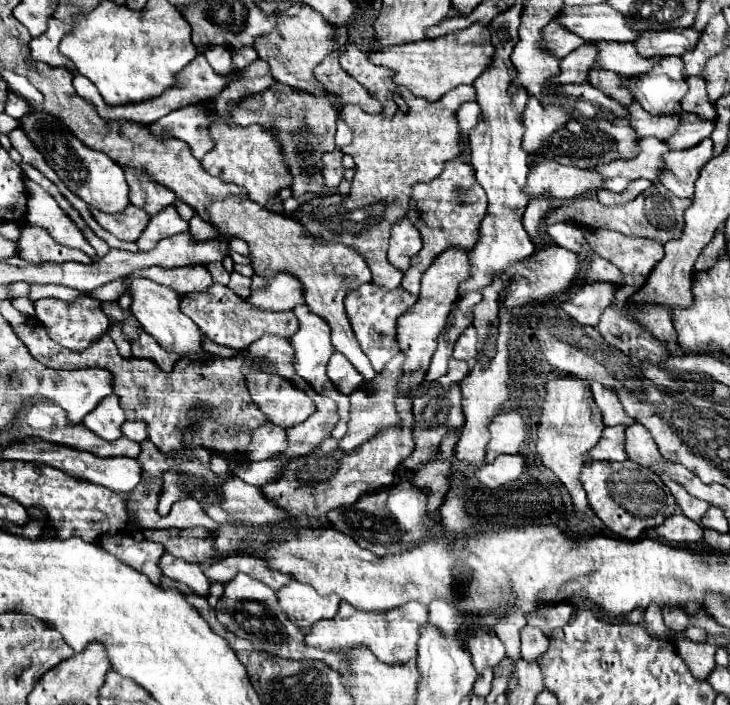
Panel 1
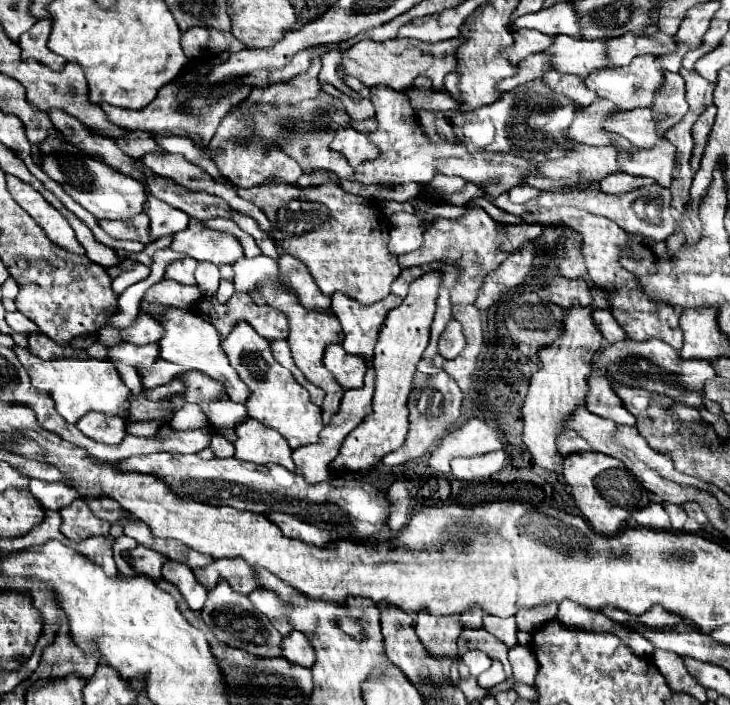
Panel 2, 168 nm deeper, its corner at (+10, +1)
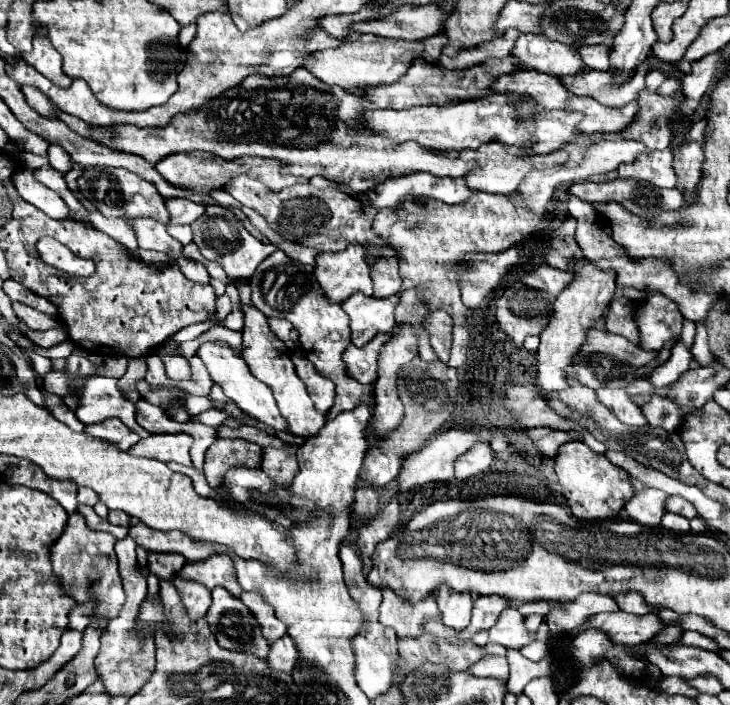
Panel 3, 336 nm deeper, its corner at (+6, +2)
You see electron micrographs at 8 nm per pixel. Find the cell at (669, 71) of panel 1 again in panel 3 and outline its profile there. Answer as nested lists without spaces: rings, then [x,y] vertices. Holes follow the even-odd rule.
[[[645,60],[639,64],[635,74],[629,78],[629,82],[615,86],[613,84],[613,72],[599,72],[599,70],[585,70],[577,76],[563,76],[565,84],[569,84],[569,92],[575,96],[591,96],[597,102],[611,106],[611,108],[621,108],[633,100],[637,100],[639,92],[645,88],[645,76],[651,68],[651,62]]]

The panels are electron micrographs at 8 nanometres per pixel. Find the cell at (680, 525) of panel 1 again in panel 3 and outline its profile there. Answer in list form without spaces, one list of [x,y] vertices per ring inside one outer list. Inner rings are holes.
[[[645,488],[635,492],[635,496],[625,504],[625,512],[629,518],[641,526],[659,526],[665,514],[665,500],[669,496],[655,488]]]

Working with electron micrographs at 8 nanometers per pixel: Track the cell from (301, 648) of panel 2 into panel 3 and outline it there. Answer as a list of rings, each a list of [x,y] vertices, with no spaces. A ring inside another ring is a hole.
[[[283,636],[281,640],[273,642],[271,652],[267,656],[269,666],[277,672],[293,672],[297,660],[299,660],[299,650],[291,636]]]

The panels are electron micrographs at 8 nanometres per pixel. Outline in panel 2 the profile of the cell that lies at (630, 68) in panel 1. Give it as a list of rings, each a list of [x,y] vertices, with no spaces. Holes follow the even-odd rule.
[[[557,35],[553,49],[547,49],[545,55],[553,57],[553,65],[549,65],[549,69],[585,79],[591,71],[605,67],[605,41],[585,41]]]

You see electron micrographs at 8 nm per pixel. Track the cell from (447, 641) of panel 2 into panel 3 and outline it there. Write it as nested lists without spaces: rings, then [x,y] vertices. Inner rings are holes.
[[[441,586],[435,594],[437,606],[441,610],[441,622],[455,630],[465,630],[471,620],[471,598],[469,592],[455,592]]]

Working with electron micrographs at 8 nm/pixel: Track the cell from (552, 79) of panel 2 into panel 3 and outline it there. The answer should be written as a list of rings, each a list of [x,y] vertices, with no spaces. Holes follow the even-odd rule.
[[[521,70],[515,72],[515,76],[501,76],[501,80],[497,80],[495,92],[517,92],[521,98],[531,96],[545,110],[565,108],[567,100],[573,98],[559,78],[537,70]]]

